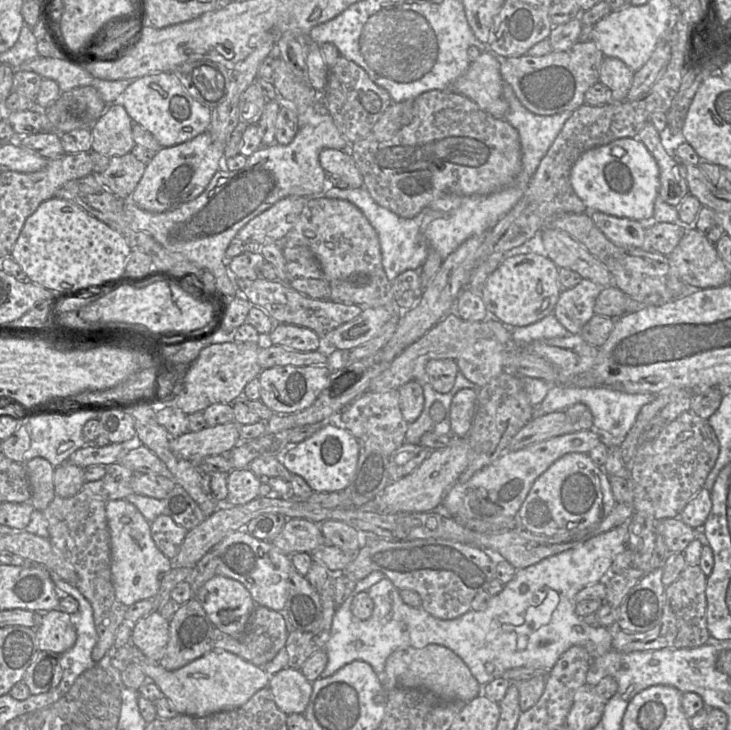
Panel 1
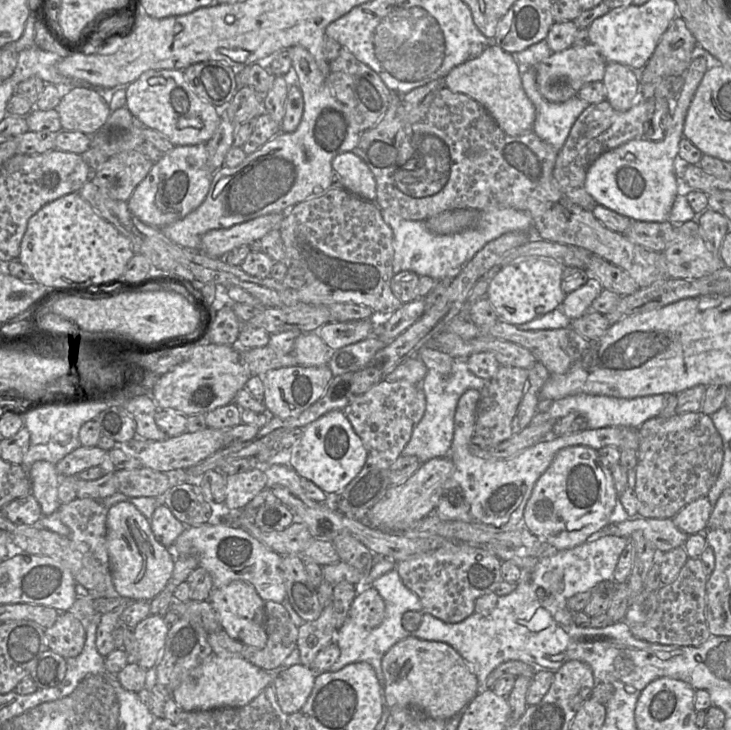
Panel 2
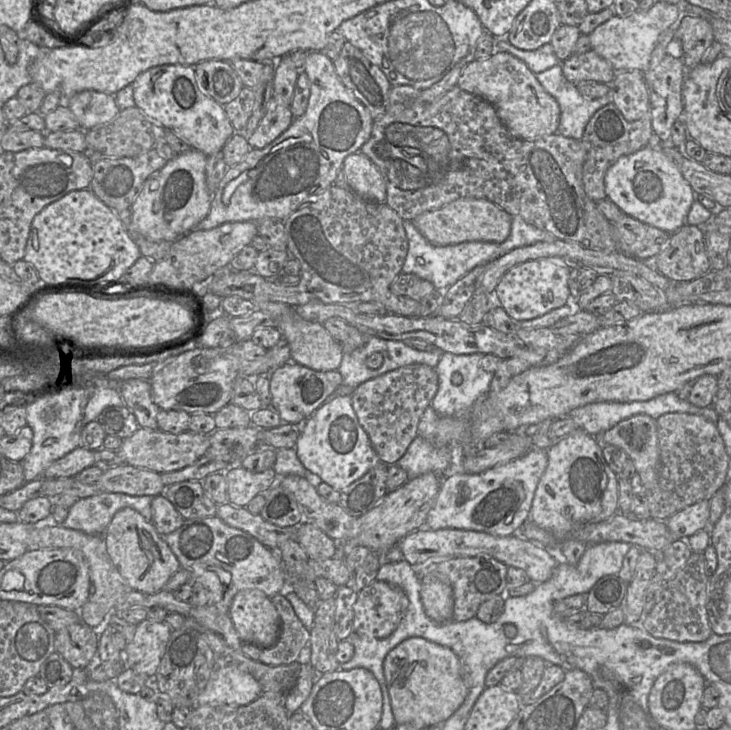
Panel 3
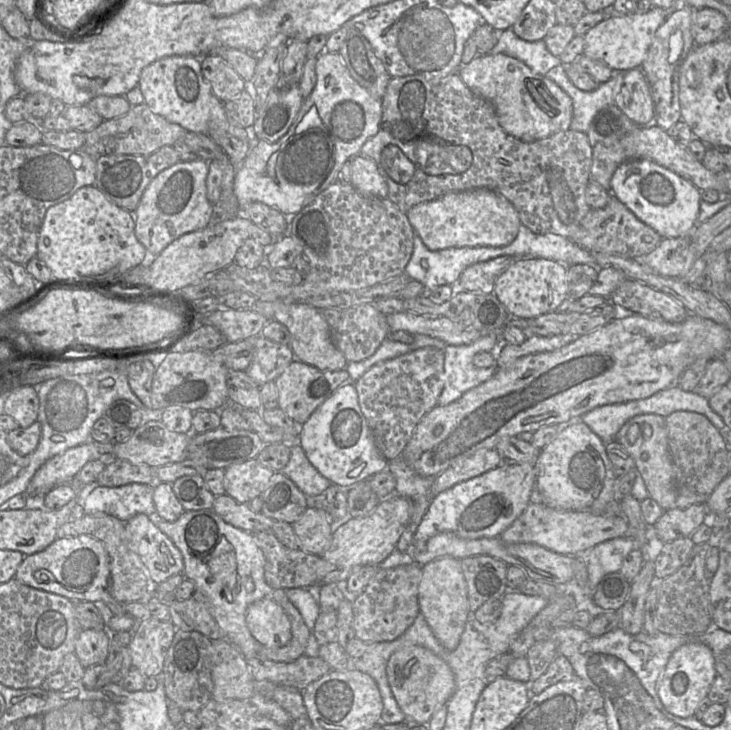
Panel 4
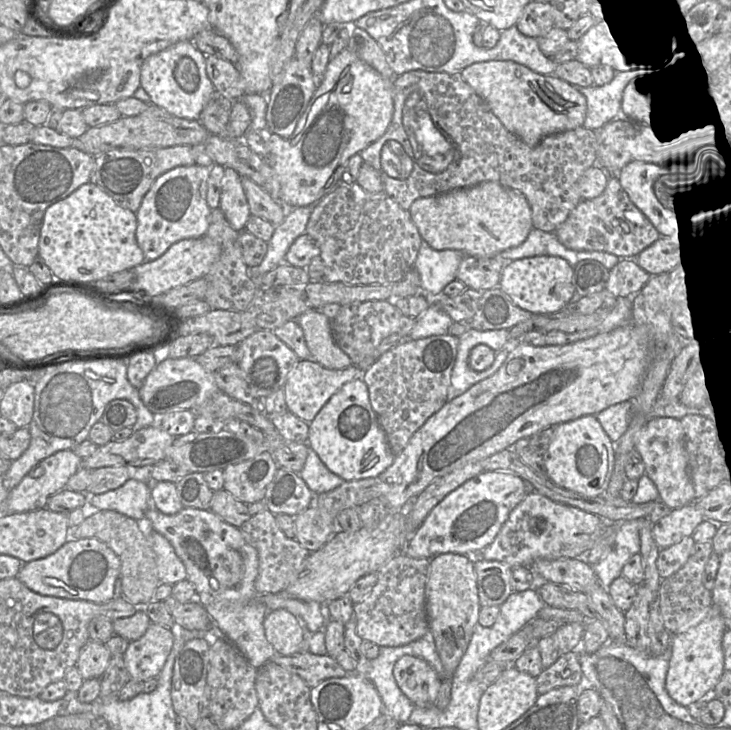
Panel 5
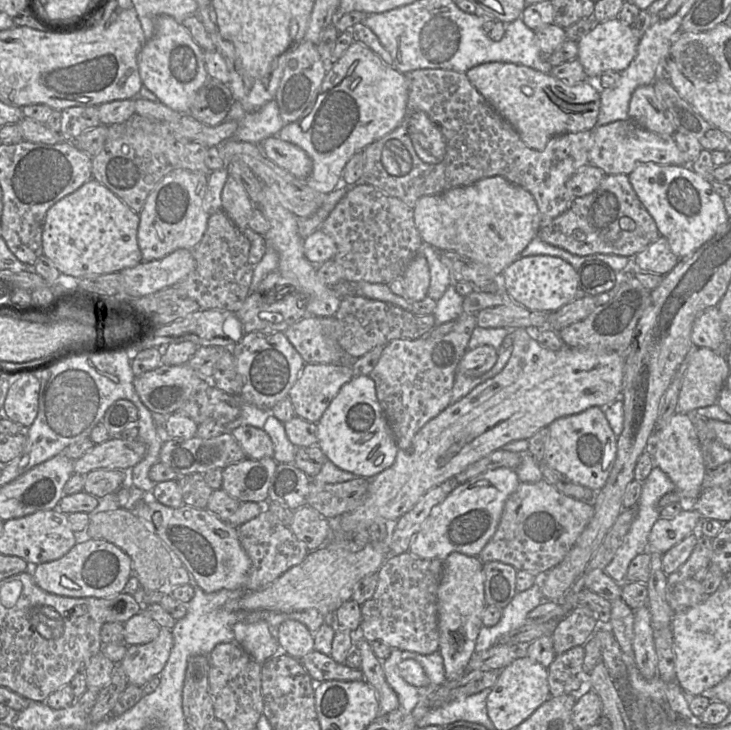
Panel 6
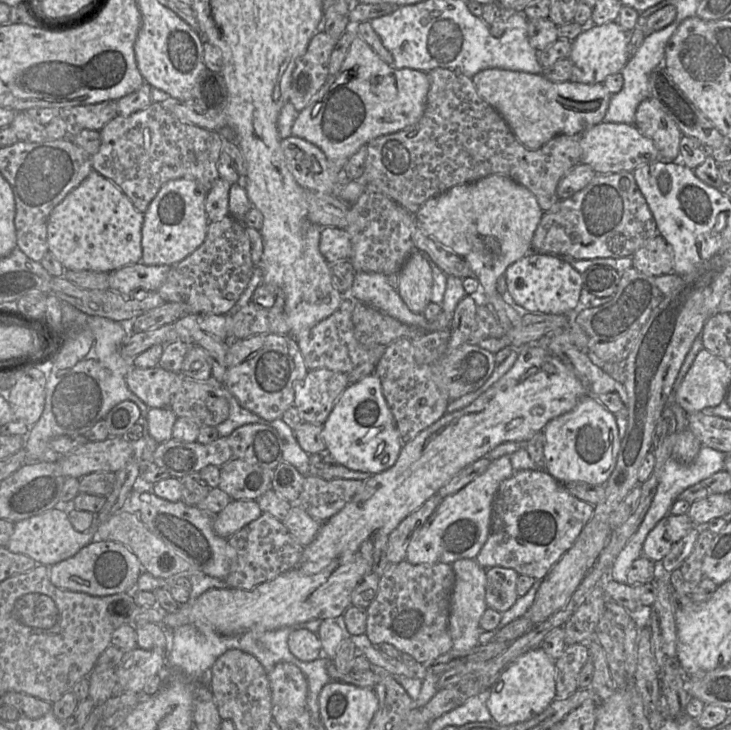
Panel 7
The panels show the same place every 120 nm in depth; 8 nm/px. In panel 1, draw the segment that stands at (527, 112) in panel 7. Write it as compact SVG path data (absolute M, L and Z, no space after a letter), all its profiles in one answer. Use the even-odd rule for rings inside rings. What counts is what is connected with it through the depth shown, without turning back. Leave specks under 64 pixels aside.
M484 51L480 56L469 65L464 74L455 79L448 90L466 96L475 102L479 108L496 119L504 119L508 110L508 103L502 92L504 80L500 74L501 59L490 51Z

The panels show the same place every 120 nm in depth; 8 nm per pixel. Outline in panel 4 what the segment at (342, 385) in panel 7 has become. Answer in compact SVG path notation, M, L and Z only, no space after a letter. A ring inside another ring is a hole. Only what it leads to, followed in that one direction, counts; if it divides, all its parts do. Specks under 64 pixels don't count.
M293 360L274 380L278 391L278 408L299 425L303 425L311 414L342 385L352 382L345 370L322 371L316 367Z

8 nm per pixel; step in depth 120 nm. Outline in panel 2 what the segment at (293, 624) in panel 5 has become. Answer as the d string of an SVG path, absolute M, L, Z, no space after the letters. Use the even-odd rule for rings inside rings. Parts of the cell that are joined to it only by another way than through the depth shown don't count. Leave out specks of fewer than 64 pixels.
M235 580L214 589L208 599L216 611L222 629L232 638L247 646L263 649L267 643L265 630L265 601L250 583Z

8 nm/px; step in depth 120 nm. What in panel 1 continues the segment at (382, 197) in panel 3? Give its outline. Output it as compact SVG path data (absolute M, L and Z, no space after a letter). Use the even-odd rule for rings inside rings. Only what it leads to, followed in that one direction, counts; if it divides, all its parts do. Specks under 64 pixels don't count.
M324 148L319 153L319 162L329 176L339 176L349 188L363 187L362 175L353 157L345 151Z

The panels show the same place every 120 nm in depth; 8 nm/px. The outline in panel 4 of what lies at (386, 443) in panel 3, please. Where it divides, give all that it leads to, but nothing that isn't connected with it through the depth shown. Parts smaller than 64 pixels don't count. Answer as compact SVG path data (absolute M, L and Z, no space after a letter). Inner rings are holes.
M419 348L376 363L354 383L361 412L388 461L401 457L419 422L438 405L444 388L444 359L444 350Z

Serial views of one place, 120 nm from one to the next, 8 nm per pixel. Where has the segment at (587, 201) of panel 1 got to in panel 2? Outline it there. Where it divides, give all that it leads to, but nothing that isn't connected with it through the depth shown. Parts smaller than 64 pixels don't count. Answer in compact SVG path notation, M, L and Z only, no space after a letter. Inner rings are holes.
M697 46L692 53L692 62L684 74L684 85L675 99L672 124L661 141L653 142L634 139L610 150L589 168L585 189L598 205L602 205L631 220L643 222L666 222L669 219L673 203L678 195L678 180L675 172L675 159L679 153L679 143L683 138L683 129L688 108L696 90L709 68L709 56Z

